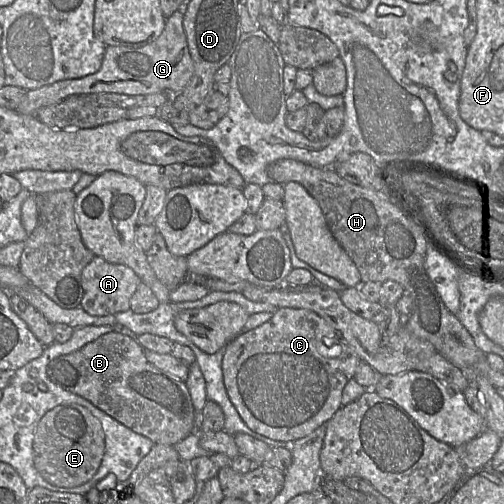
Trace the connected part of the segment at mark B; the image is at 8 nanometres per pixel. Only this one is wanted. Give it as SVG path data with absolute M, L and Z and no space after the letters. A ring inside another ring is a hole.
M114 331L104 334L75 352L53 359L47 366L47 374L54 383L88 400L154 444L174 446L193 432L195 408L186 383L152 365L145 357L144 348L129 336Z

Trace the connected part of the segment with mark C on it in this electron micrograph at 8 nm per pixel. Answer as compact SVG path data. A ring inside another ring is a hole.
M276 308L271 319L239 333L225 347L222 359L227 394L242 420L254 432L277 441L295 441L326 424L342 407L342 392L362 360L341 335L307 309Z

